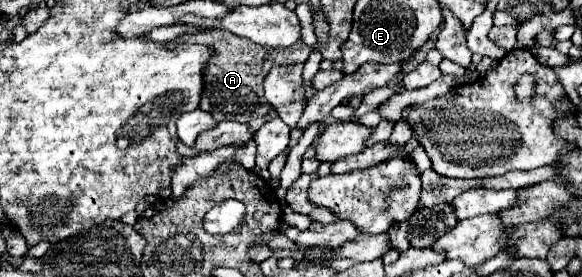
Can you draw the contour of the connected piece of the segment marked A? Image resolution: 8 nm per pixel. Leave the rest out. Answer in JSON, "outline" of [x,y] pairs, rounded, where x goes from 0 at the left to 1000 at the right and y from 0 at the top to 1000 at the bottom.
{"outline":[[[338,108],[332,123],[314,123],[294,152],[284,152],[284,173],[304,173],[311,152],[318,159],[352,159],[366,181],[352,253],[349,253],[349,332],[342,390],[359,404],[373,440],[400,433],[400,440],[424,440],[424,419],[445,426],[462,412],[462,375],[452,354],[452,289],[469,238],[497,238],[497,231],[521,231],[534,195],[534,166],[521,152],[500,159],[497,173],[455,173],[448,159],[435,159],[431,144],[411,137],[390,108]]]}

